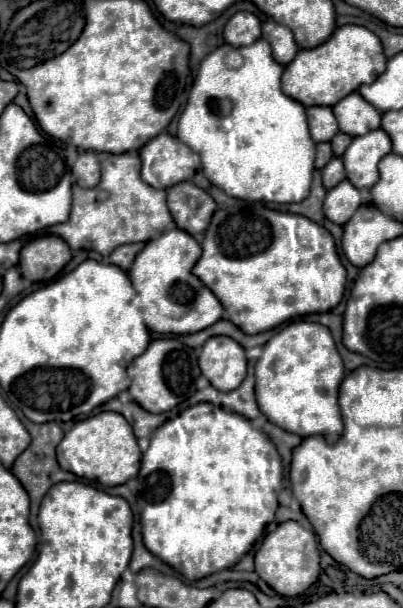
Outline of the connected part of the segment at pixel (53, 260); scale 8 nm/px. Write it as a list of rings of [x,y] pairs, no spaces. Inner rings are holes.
[[[41,235],[31,239],[21,249],[19,271],[25,279],[51,281],[59,275],[59,271],[69,263],[71,249],[57,235]]]

